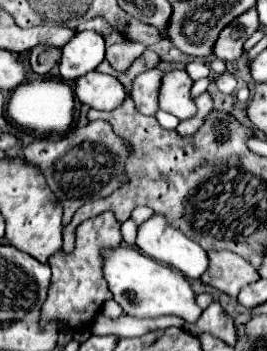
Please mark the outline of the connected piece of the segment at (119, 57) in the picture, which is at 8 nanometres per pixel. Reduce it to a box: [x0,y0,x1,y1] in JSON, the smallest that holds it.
[105,41,145,71]

